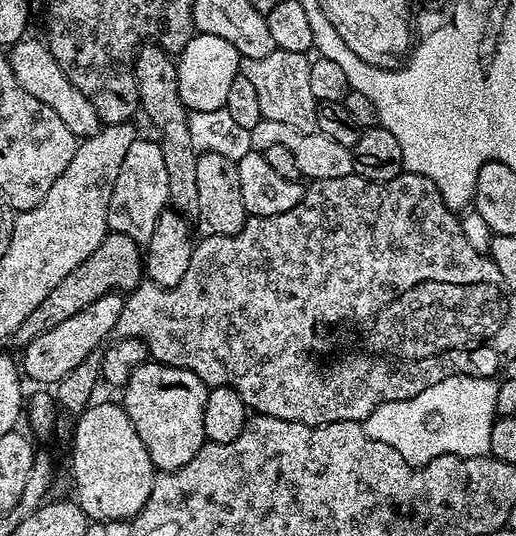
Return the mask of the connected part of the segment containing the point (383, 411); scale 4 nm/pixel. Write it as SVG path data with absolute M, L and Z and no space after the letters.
M448 377L427 391L419 391L411 399L383 403L363 424L365 434L371 439L379 439L379 443L387 443L387 447L395 447L409 465L425 465L432 457L439 455L455 455L456 457L484 457L489 453L491 443L491 427L497 417L495 395L498 382L491 377Z

